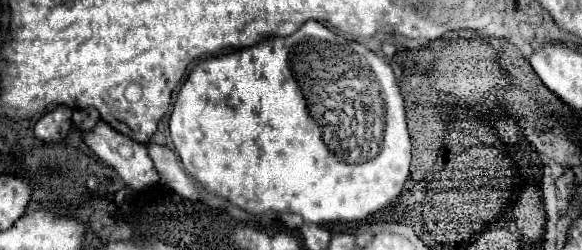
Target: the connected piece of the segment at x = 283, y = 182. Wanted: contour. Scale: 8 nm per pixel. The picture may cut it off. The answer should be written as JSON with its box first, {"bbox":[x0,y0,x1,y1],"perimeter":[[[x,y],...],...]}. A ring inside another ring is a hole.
{"bbox":[170,21,412,225],"perimeter":[[[306,21],[296,35],[290,37],[276,37],[276,39],[264,39],[258,45],[252,45],[248,49],[238,49],[226,55],[218,55],[216,59],[204,59],[200,61],[192,73],[188,75],[186,83],[182,85],[174,111],[170,117],[170,137],[172,143],[182,159],[184,169],[208,191],[228,199],[236,207],[242,207],[250,213],[264,213],[264,211],[292,211],[300,213],[304,221],[316,223],[316,225],[332,225],[332,223],[352,223],[352,221],[364,221],[372,213],[384,209],[388,203],[392,203],[398,193],[402,191],[402,185],[406,183],[410,175],[410,159],[412,159],[412,143],[406,127],[406,115],[404,115],[404,99],[400,95],[400,87],[396,83],[394,71],[384,55],[378,55],[364,47],[358,41],[348,41],[330,29],[326,29],[318,21]]]}

